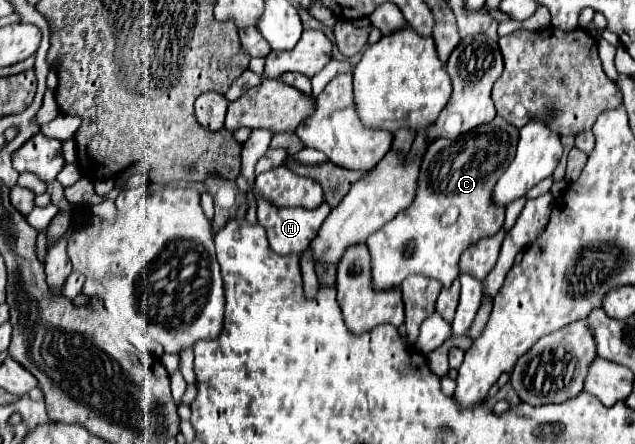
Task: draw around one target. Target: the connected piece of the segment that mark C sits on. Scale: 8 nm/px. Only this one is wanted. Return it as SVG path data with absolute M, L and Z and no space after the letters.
M495 116L491 122L481 124L479 128L461 134L455 140L439 138L429 146L429 150L423 156L415 202L367 238L367 246L373 258L373 286L377 290L399 286L411 274L435 278L443 286L451 286L451 282L459 276L459 258L463 250L467 250L471 244L477 244L481 238L493 236L503 226L505 208L495 206L495 202L491 202L491 194L503 170L507 170L511 158L515 158L517 142L519 130L501 116Z

